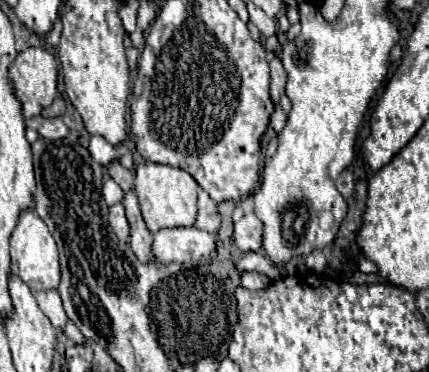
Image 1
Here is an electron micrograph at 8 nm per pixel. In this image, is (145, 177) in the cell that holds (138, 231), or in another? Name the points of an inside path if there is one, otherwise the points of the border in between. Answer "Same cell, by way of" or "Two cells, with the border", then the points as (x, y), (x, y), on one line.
Two cells, with the border (134, 189), (138, 197), (138, 202), (141, 208), (141, 213), (144, 222), (146, 223), (148, 230), (153, 235)

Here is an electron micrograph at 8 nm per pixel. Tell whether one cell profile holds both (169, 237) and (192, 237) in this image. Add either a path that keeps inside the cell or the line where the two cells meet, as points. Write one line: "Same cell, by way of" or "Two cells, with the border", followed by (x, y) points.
Same cell, by way of (181, 236)

